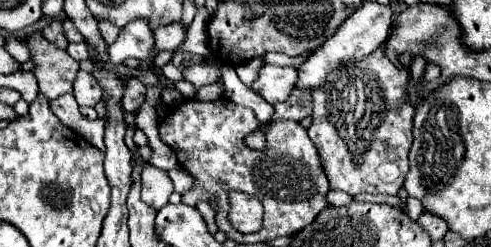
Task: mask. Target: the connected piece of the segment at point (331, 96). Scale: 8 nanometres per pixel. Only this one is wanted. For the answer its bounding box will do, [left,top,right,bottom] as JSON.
[309,47,415,195]

